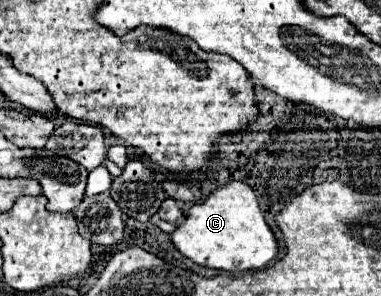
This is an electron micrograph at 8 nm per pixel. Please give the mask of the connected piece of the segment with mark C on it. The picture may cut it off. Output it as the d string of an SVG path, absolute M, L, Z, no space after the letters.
M231 181L213 191L203 203L195 203L185 221L171 233L171 239L197 265L223 271L263 269L279 253L277 237L261 213L255 191L241 181Z

